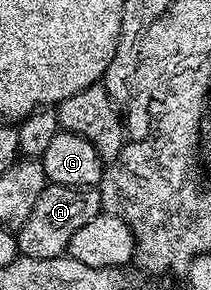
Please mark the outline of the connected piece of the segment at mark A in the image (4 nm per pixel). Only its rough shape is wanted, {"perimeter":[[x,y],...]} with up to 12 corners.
{"perimeter":[[48,184],[17,229],[18,255],[57,258],[99,197]]}

